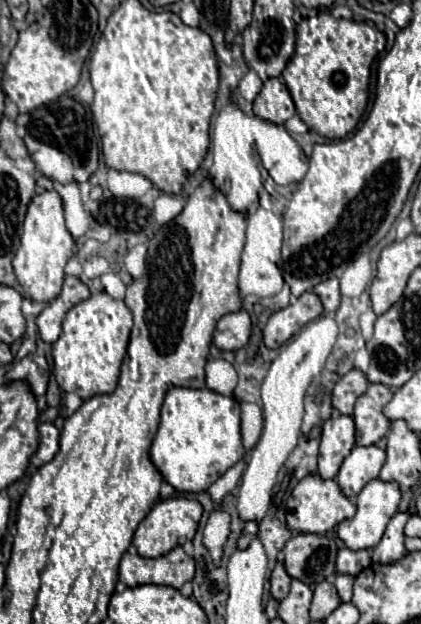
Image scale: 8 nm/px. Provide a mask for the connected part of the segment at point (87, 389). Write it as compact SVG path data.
M105 291L93 293L87 301L77 303L63 319L63 333L53 343L55 379L65 393L77 393L81 399L89 399L103 393L113 393L119 379L119 367L129 343L129 331L133 317L121 299L107 295Z

